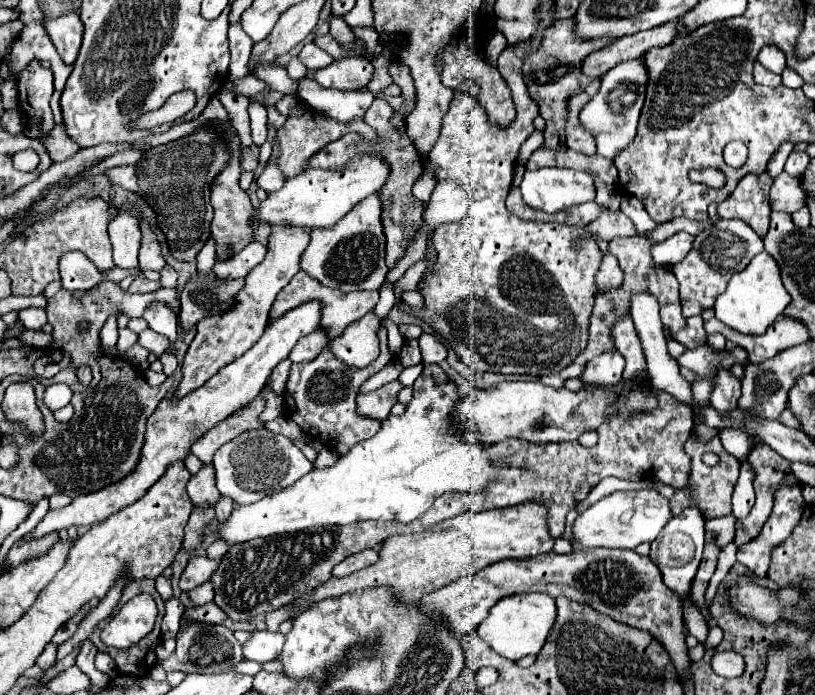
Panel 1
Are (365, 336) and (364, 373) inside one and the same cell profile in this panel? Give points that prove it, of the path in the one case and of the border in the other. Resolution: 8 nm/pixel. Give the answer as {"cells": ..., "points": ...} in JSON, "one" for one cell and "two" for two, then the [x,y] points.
{"cells":"two","points":[[327,347],[336,359],[342,360],[347,366],[358,369],[366,368],[373,360],[379,357],[380,342],[377,332],[381,326]]}

